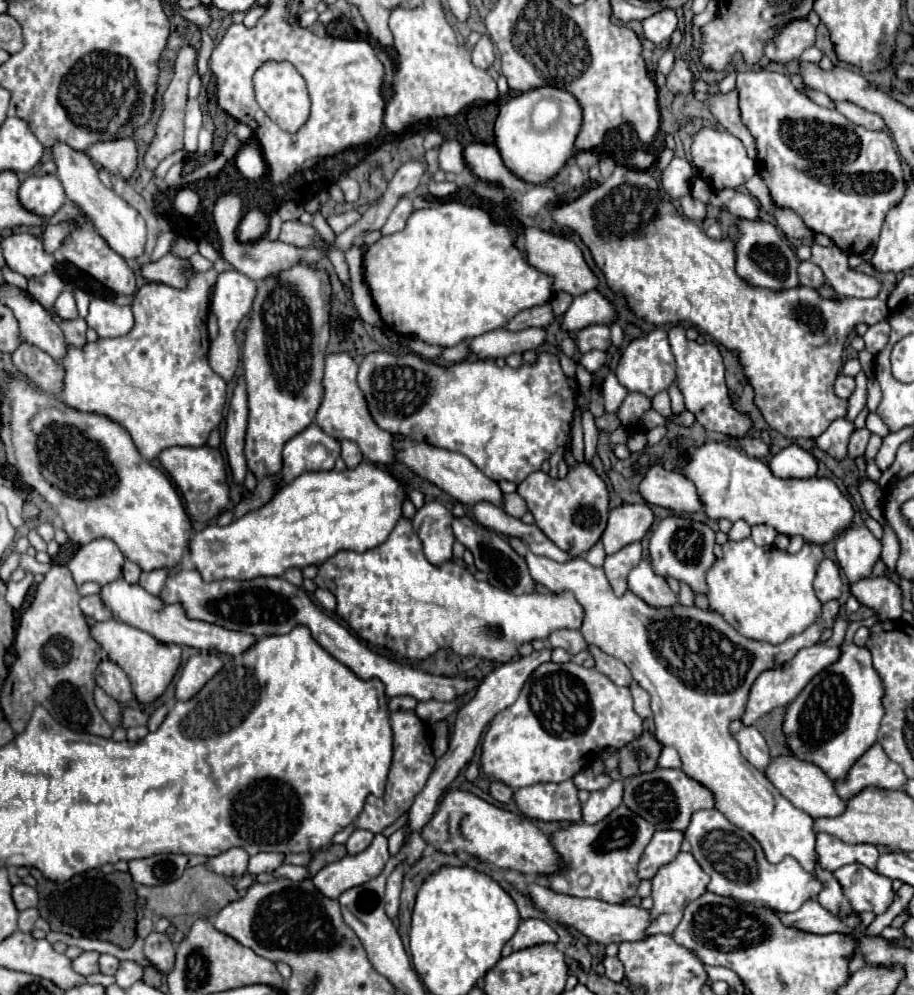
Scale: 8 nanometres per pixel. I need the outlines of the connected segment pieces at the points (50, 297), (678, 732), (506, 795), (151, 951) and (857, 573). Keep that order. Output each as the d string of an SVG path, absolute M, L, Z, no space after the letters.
M50 272L48 276L40 276L36 280L28 280L28 294L40 302L46 310L52 310L56 298L60 296L60 292L66 288L66 284L62 282L62 278L54 272Z
M508 536L506 540L514 548L514 552L526 560L530 576L538 584L546 586L550 592L568 590L576 596L578 604L584 608L584 620L582 620L580 632L584 634L586 642L592 646L598 646L600 650L608 652L610 656L622 660L632 670L634 680L652 696L652 712L654 712L654 726L656 726L654 736L662 746L672 746L680 754L682 772L688 778L706 786L714 794L716 808L732 824L746 830L760 842L760 846L766 852L768 862L776 864L784 856L792 856L802 864L802 868L808 868L808 872L814 872L814 864L816 864L814 830L812 830L814 820L806 812L800 812L798 808L794 808L792 802L788 802L762 772L758 772L756 768L752 768L752 764L748 764L748 760L744 760L744 756L740 754L738 742L732 736L728 726L732 720L742 718L754 680L764 670L780 668L782 664L792 660L798 650L818 644L822 630L832 628L840 604L836 600L824 604L822 614L816 620L816 624L808 626L804 632L800 632L796 636L790 636L784 644L758 642L758 640L740 636L740 632L736 632L718 612L700 610L696 606L686 608L680 604L676 604L672 608L652 608L652 606L644 604L644 600L640 600L632 592L626 592L624 596L618 598L618 596L614 596L614 592L608 584L608 578L604 576L604 570L588 564L584 558L576 558L576 560L570 560L568 564L560 564L550 558L532 554L520 538Z
M492 780L490 782L490 796L502 804L508 804L512 800L512 794L514 790L510 786L506 786L504 782L498 782L498 780Z
M150 932L144 940L144 954L162 974L168 974L168 968L174 964L174 944L168 934Z
M852 526L836 538L838 564L848 576L848 582L868 578L874 564L880 560L882 544L866 526Z

